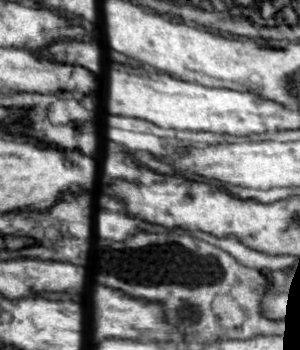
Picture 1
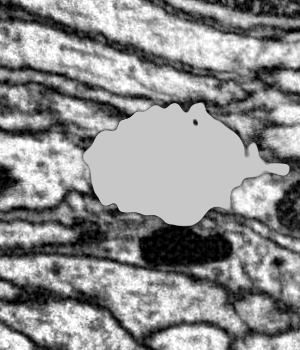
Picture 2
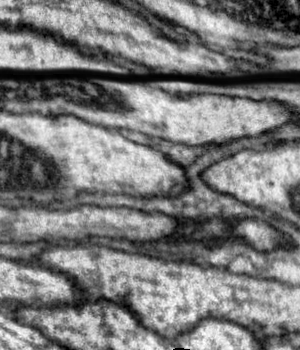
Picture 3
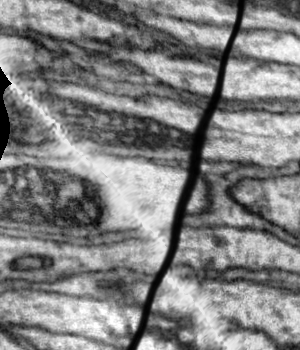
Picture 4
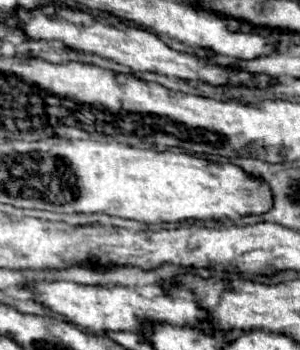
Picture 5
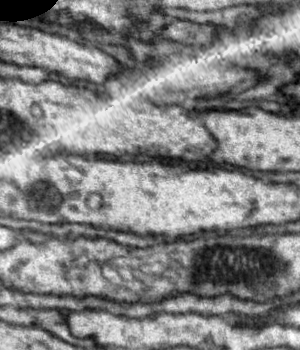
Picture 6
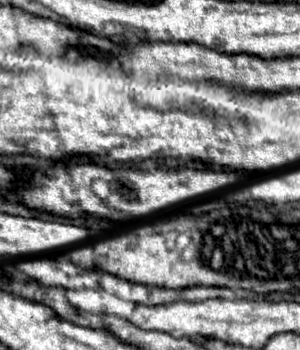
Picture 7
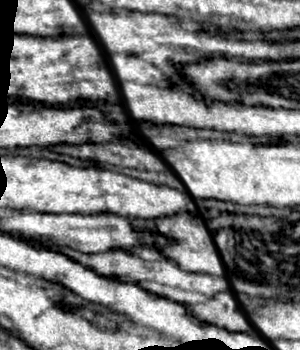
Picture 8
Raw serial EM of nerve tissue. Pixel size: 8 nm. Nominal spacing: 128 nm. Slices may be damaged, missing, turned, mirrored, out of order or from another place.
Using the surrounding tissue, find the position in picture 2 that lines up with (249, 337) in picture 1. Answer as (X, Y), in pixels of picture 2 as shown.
(260, 317)

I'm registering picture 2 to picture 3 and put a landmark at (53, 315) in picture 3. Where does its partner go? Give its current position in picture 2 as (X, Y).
(50, 325)

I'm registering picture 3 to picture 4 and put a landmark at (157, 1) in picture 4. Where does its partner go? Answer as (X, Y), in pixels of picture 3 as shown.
(147, 0)

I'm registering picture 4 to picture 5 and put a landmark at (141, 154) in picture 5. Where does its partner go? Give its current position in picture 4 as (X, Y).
(162, 168)

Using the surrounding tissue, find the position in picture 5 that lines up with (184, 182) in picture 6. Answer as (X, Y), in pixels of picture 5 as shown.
(198, 171)

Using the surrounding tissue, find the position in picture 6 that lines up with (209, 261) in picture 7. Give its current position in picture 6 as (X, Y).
(197, 286)

